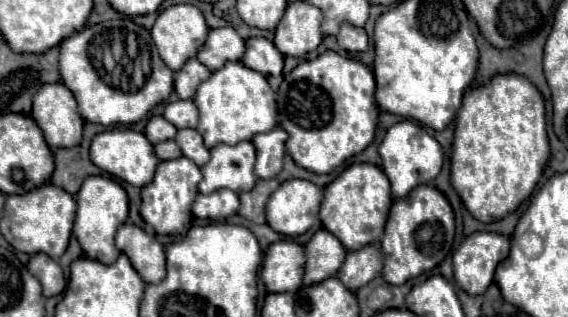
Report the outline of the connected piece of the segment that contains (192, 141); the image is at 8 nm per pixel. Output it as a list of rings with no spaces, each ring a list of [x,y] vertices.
[[[179,129],[175,141],[181,147],[183,155],[191,159],[195,165],[203,167],[209,161],[209,149],[205,147],[203,137],[199,135],[197,129]]]

